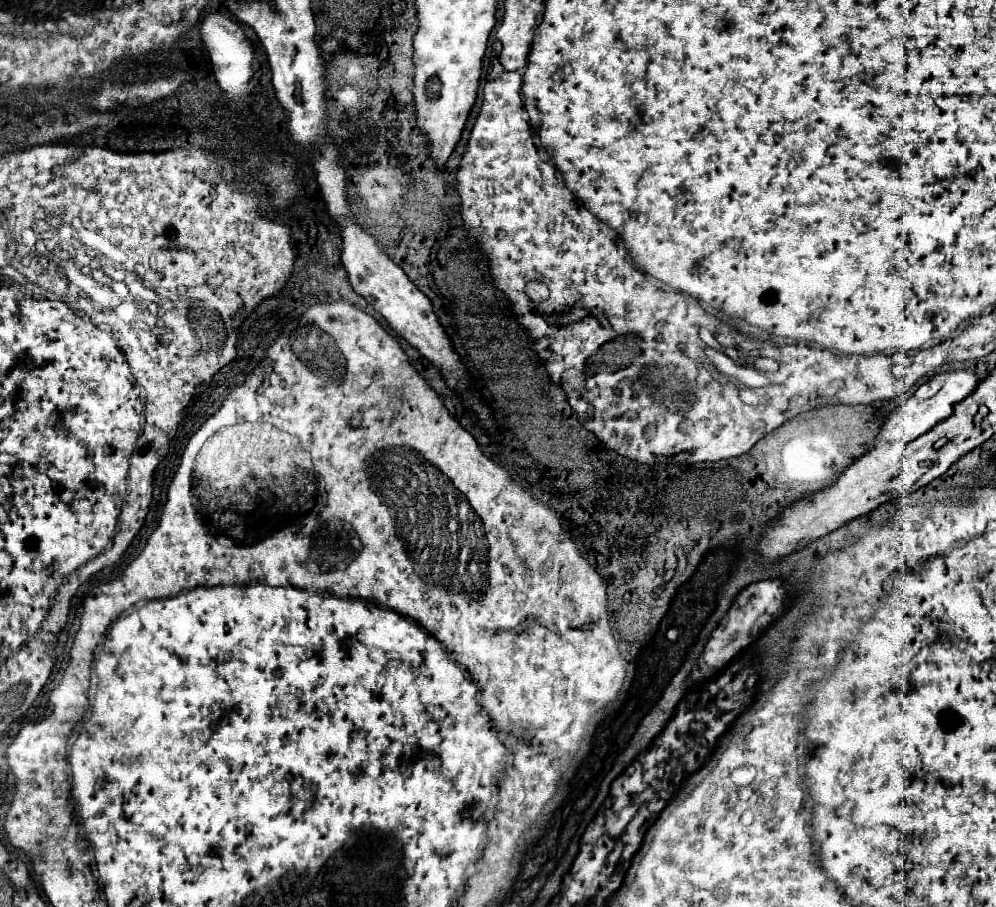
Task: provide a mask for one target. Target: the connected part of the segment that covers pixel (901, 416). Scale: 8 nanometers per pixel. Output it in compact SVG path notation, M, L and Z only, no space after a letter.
M952 370L952 372L944 372L944 374L930 378L926 384L922 384L916 390L914 396L910 396L902 406L898 406L886 418L886 422L880 426L878 440L880 442L904 442L904 444L916 440L916 436L922 436L924 432L928 432L928 428L934 428L940 420L946 420L952 414L952 406L964 400L968 394L972 394L976 386L978 386L978 378L970 370Z

